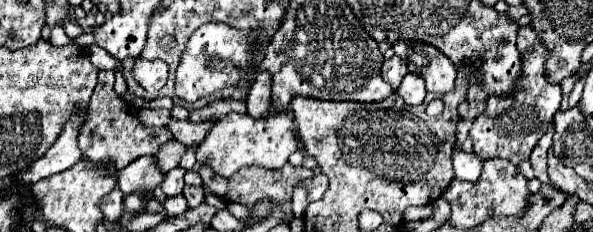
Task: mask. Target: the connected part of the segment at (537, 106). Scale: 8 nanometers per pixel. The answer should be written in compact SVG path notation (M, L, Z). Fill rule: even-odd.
M531 25L519 27L517 49L521 51L521 75L517 77L513 93L489 95L485 111L473 119L469 131L475 153L485 161L497 157L509 159L513 165L529 161L531 151L547 133L549 125L553 123L553 115L559 111L561 105L561 85L549 83L549 79L545 79L545 59L549 59L549 51L545 51L545 43L537 39L537 33ZM517 97L523 97L523 103L521 99L517 101Z

